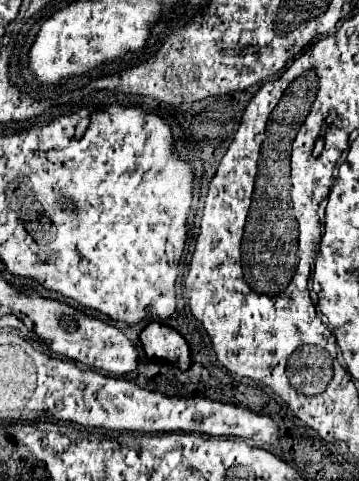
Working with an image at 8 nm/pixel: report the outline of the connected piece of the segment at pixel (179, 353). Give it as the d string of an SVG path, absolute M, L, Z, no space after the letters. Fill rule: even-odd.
M148 323L140 333L140 343L150 359L166 359L180 369L188 369L192 363L184 337L164 323Z

